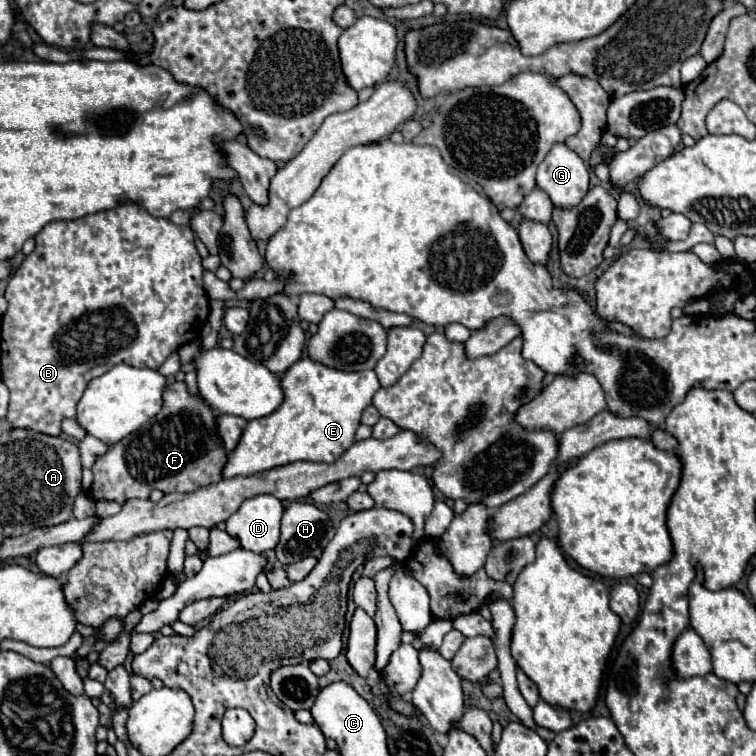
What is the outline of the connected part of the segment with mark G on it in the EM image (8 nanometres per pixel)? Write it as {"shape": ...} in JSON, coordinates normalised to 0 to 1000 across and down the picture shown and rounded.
{"shape":[[[734,190],[710,222],[710,246],[729,262],[734,275],[761,275],[779,251],[774,214],[747,190]]]}

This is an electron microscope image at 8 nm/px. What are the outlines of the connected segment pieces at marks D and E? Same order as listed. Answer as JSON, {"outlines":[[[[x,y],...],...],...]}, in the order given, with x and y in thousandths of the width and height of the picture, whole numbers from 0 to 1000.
{"outlines":[[[[335,656],[300,688],[300,706],[316,714],[319,725],[337,733],[361,728],[369,714],[374,667],[364,656]]],[[[398,474],[372,500],[372,537],[356,550],[327,558],[316,587],[300,603],[295,632],[332,630],[396,608],[443,611],[470,585],[475,553],[501,511],[496,489],[451,492]]]]}

